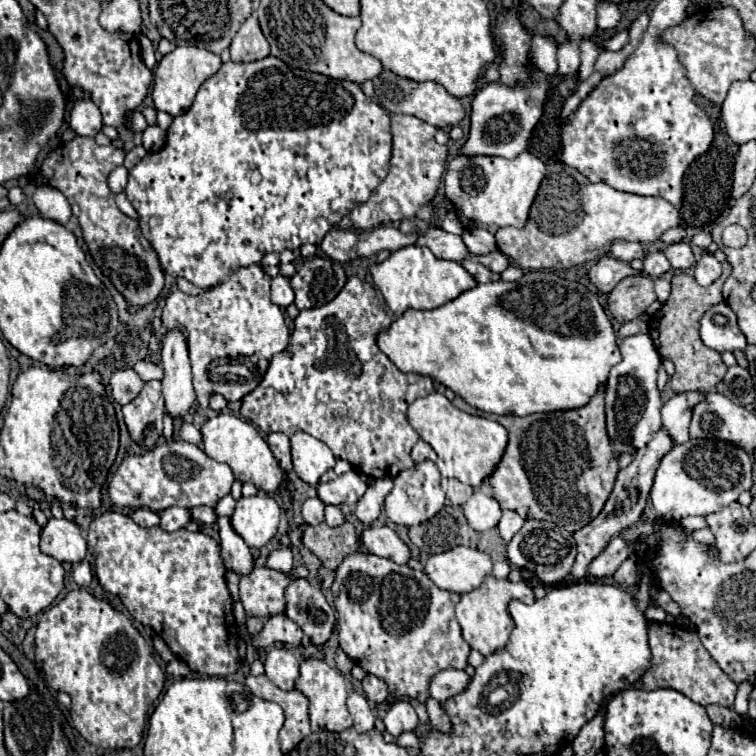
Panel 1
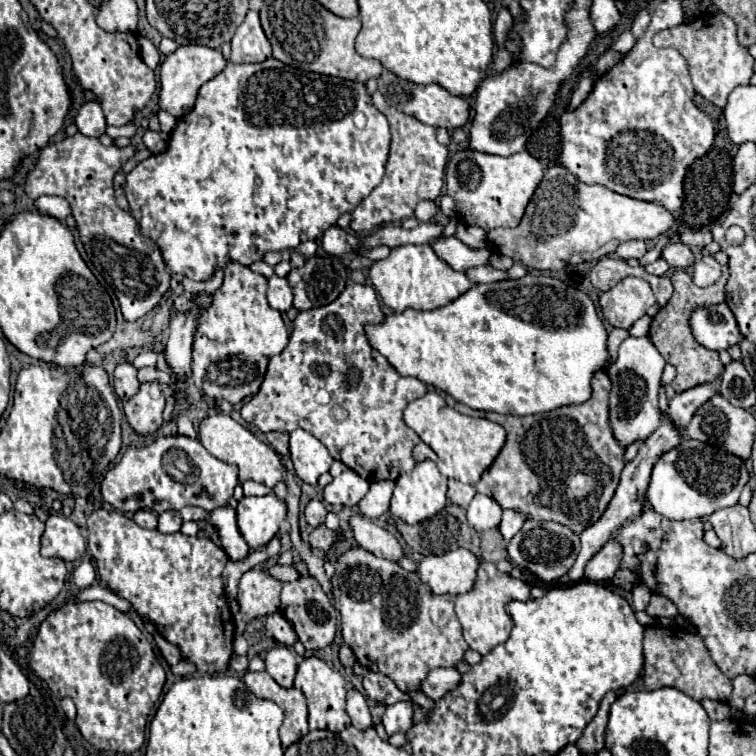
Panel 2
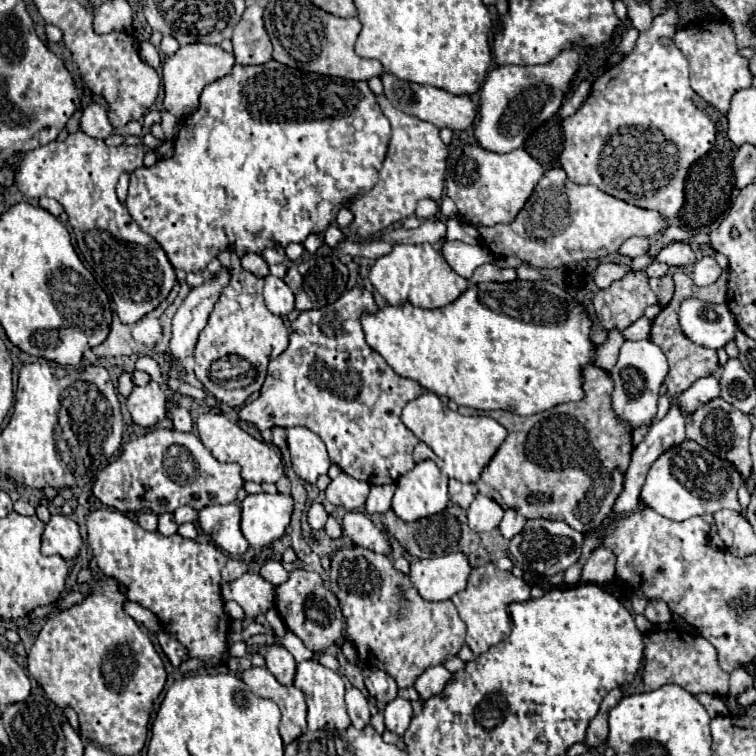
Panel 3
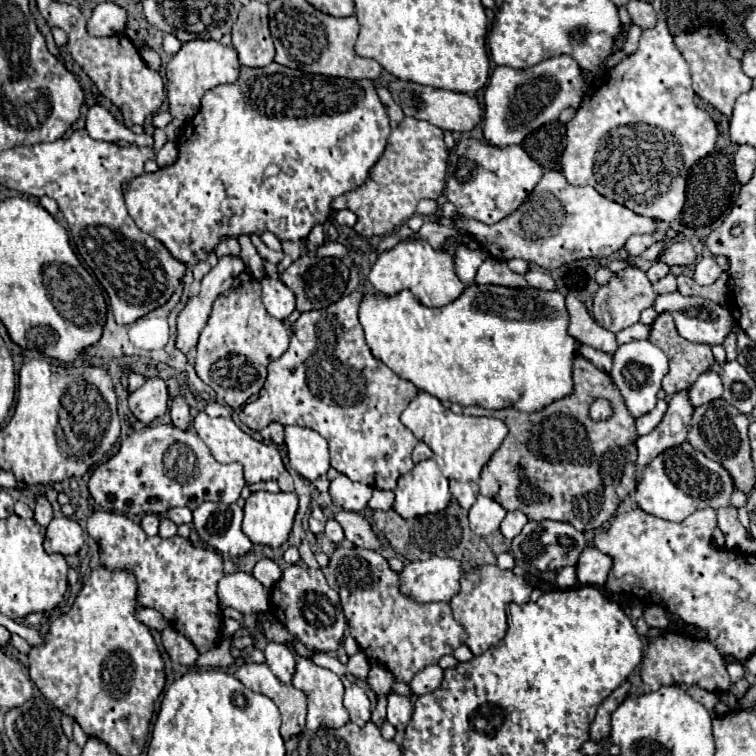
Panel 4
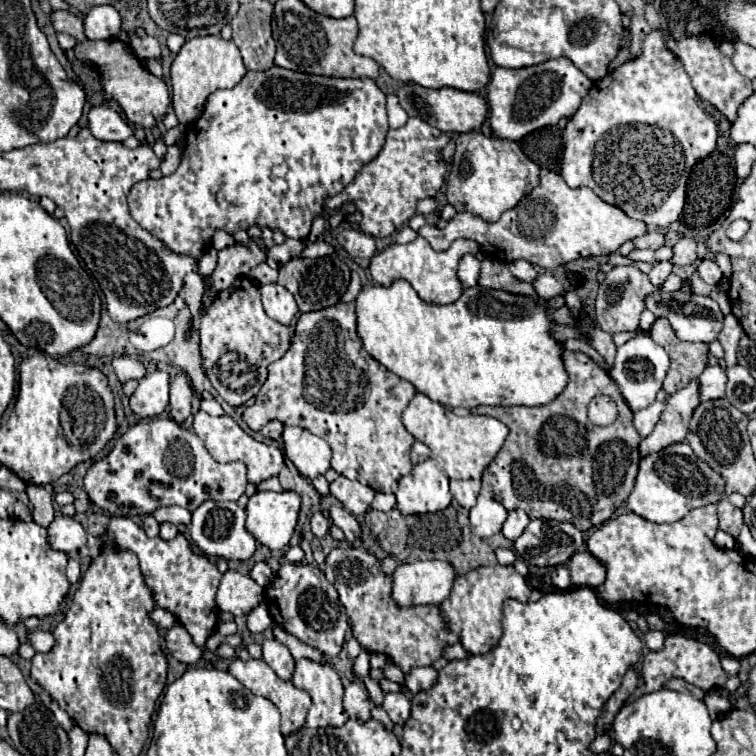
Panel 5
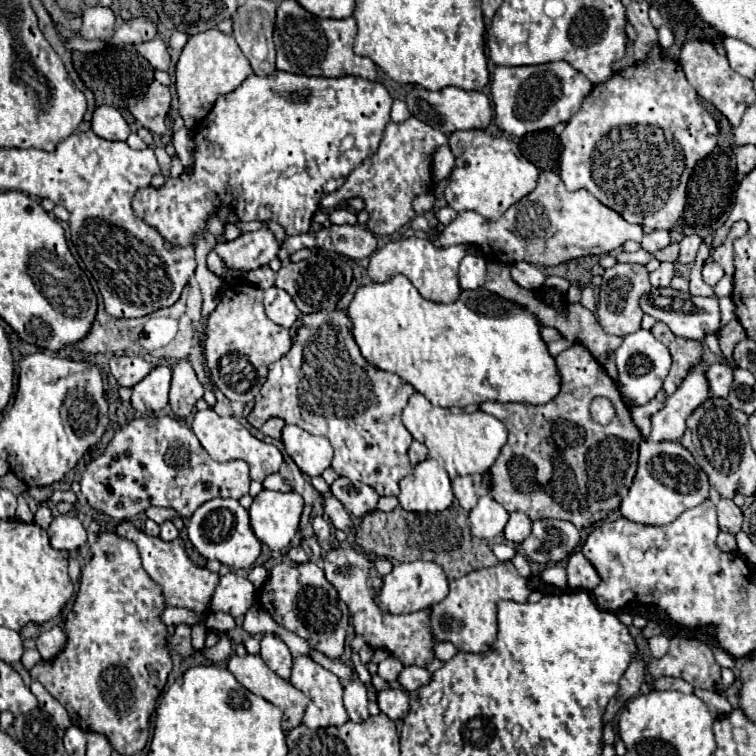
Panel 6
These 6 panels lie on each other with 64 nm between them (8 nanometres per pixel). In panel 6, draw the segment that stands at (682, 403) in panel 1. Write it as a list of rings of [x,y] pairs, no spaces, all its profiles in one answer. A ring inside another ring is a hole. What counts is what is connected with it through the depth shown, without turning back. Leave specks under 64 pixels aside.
[[[718,362],[708,366],[708,382],[712,388],[712,396],[726,398],[734,382],[734,366],[728,362]]]

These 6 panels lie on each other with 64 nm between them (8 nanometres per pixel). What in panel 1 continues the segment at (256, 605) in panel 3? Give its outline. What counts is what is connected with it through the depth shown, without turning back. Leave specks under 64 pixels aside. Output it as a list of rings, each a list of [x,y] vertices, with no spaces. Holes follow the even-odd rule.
[[[254,568],[240,580],[240,602],[246,616],[274,616],[284,612],[284,588],[290,578],[270,568]]]

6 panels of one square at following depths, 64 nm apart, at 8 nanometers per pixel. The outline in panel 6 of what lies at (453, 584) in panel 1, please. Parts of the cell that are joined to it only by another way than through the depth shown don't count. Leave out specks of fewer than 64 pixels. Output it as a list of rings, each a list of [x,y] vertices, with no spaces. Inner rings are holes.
[[[416,560],[416,562],[396,564],[392,572],[382,578],[382,586],[376,590],[374,600],[388,614],[410,614],[410,612],[430,608],[432,604],[442,602],[446,596],[448,596],[448,580],[442,568],[432,562]]]

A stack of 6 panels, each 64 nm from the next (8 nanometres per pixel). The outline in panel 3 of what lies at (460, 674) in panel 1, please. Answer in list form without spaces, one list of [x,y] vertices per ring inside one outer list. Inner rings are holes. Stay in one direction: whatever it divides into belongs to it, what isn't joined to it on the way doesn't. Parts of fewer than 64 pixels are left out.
[[[432,666],[416,678],[414,688],[418,690],[420,698],[426,700],[428,696],[434,696],[436,692],[440,692],[440,688],[444,688],[444,684],[448,682],[448,676],[452,676],[452,674],[444,666]]]

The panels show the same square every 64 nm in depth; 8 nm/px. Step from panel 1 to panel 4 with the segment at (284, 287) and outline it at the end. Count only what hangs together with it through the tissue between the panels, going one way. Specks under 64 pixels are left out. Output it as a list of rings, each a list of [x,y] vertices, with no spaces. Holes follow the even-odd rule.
[[[266,276],[262,280],[262,302],[270,316],[278,320],[286,320],[296,310],[296,300],[290,288],[286,288],[280,280]]]

